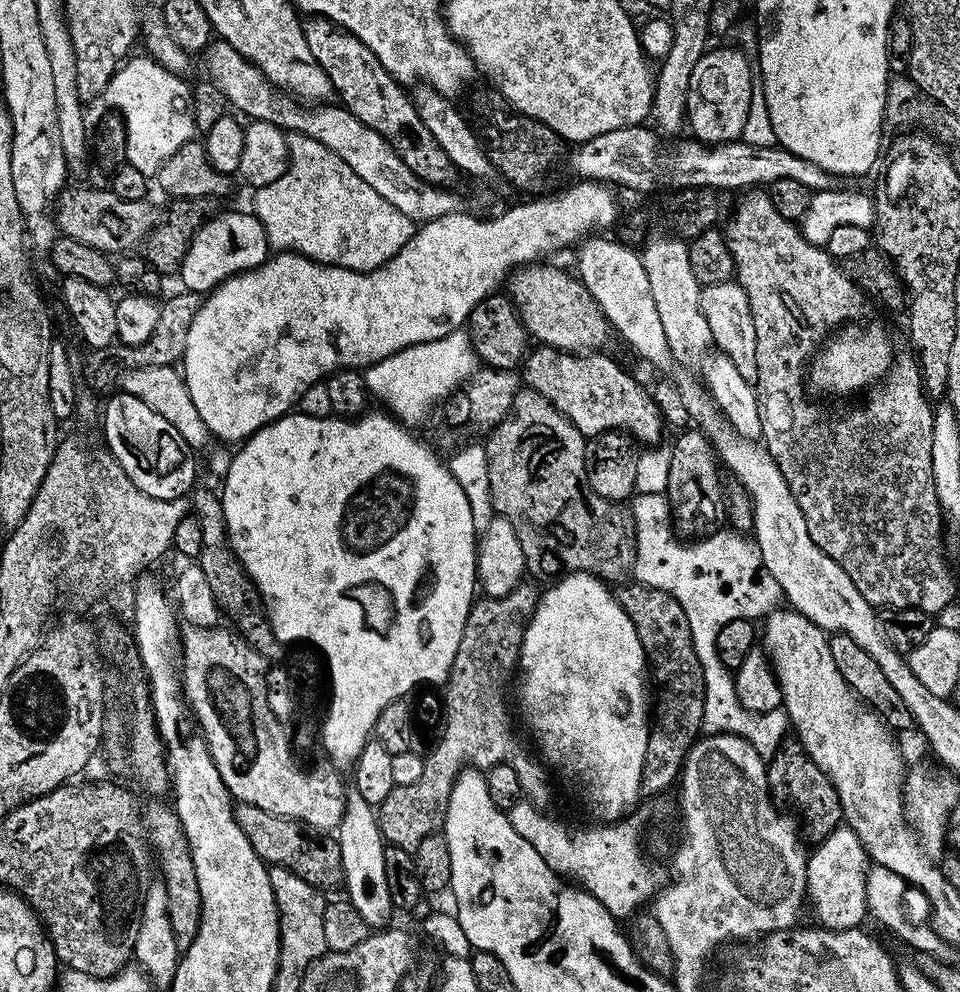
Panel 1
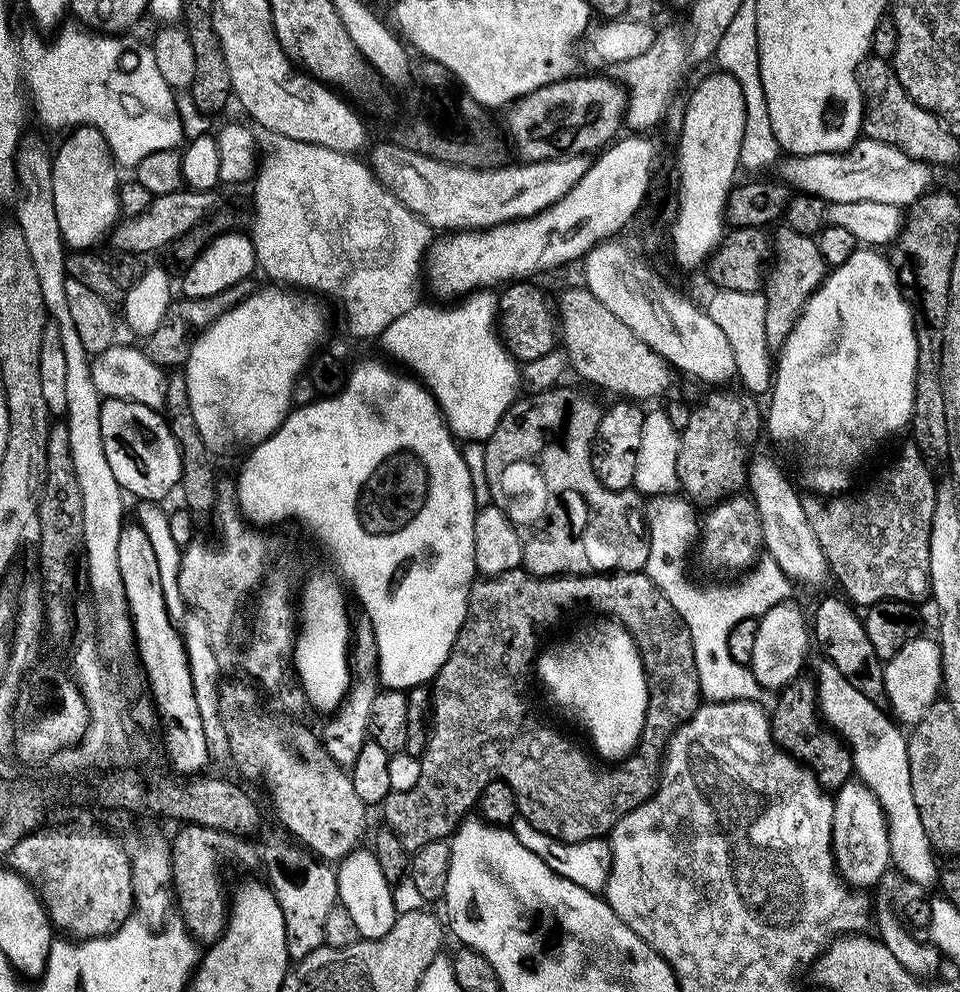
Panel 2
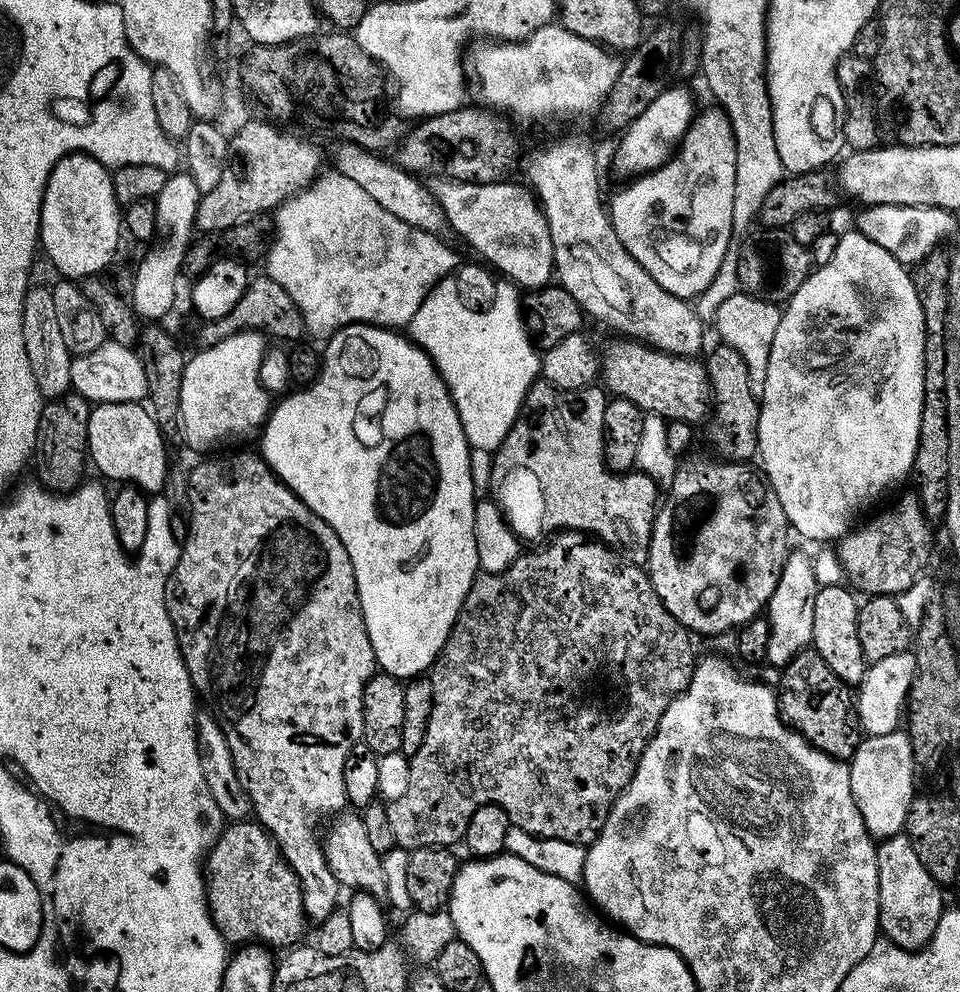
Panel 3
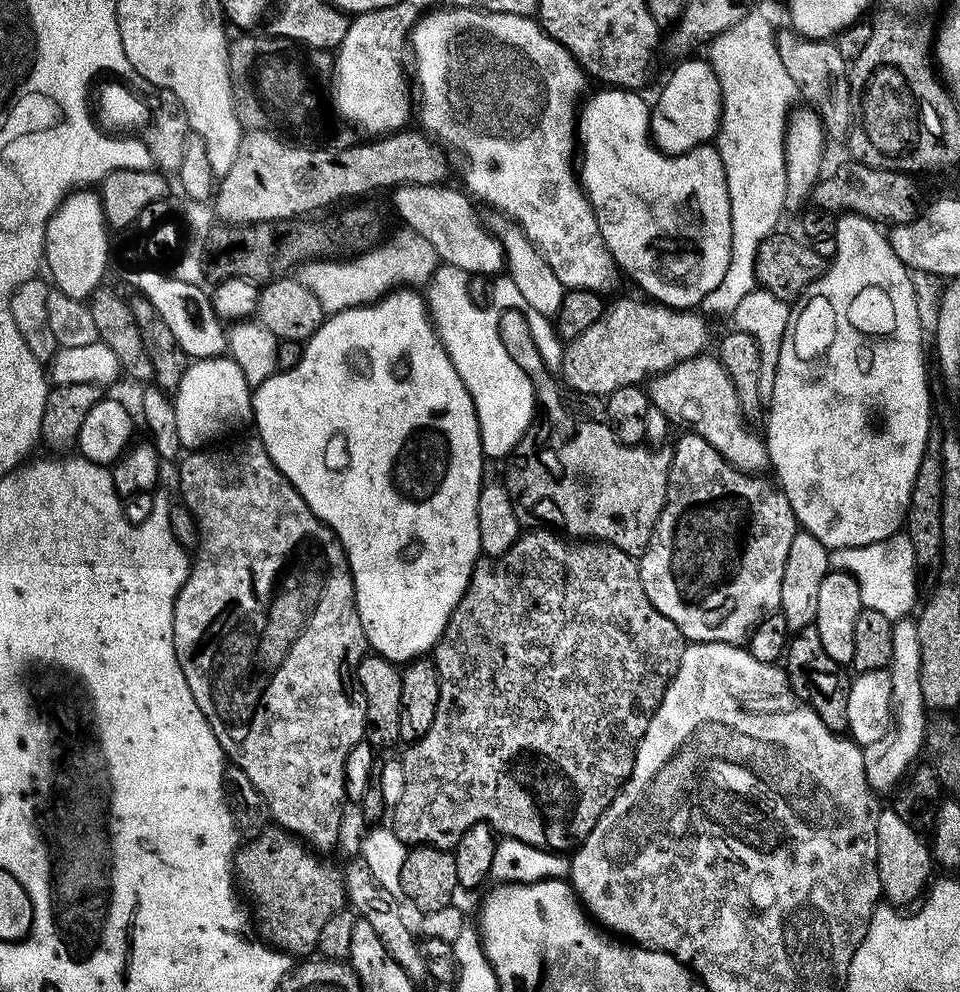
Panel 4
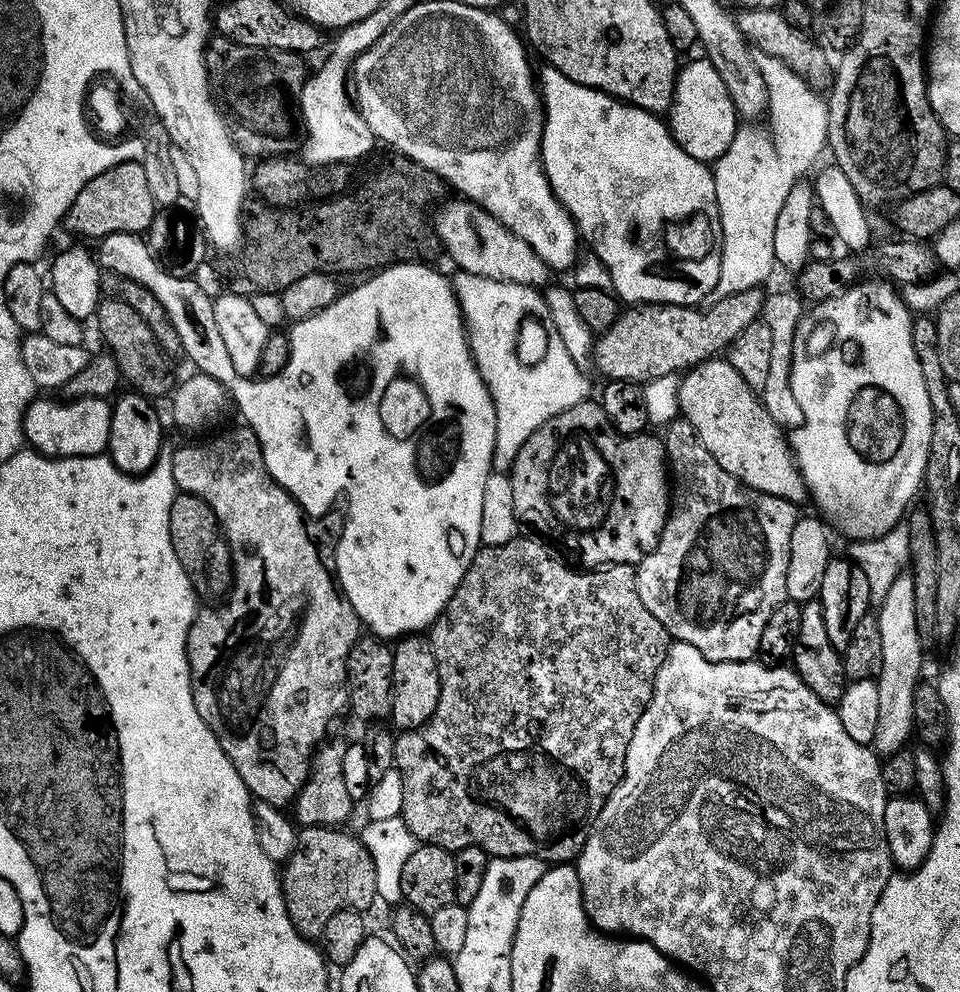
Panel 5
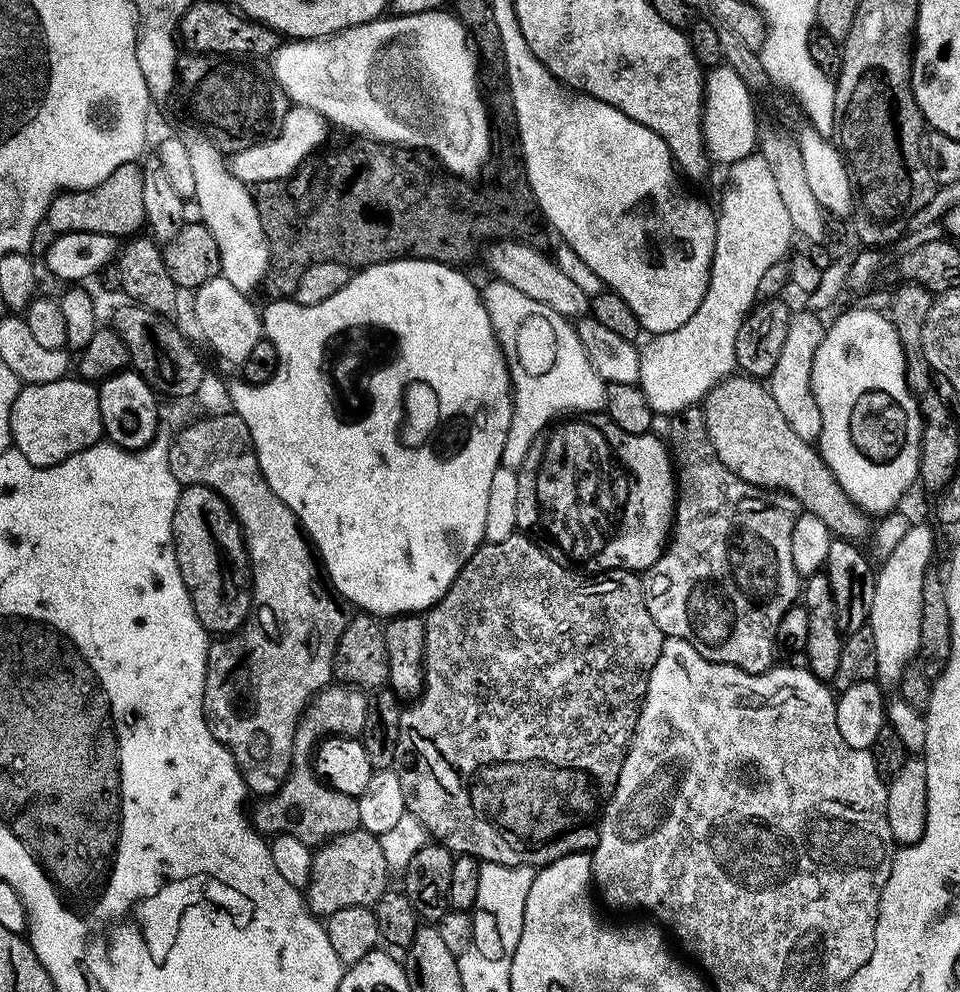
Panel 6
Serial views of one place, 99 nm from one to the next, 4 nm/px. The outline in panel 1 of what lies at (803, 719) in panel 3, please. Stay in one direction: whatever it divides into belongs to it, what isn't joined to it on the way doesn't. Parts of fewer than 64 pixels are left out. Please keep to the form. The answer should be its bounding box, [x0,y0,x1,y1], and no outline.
[766,739,844,842]

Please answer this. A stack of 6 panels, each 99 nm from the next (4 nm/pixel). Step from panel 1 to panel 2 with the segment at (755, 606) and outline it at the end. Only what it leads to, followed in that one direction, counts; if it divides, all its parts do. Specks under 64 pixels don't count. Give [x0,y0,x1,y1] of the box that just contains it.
[644,493,791,708]

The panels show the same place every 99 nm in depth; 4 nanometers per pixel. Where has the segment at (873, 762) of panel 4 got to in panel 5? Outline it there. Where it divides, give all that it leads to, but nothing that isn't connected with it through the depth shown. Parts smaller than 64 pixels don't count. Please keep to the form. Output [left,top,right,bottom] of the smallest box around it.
[871,574,925,757]

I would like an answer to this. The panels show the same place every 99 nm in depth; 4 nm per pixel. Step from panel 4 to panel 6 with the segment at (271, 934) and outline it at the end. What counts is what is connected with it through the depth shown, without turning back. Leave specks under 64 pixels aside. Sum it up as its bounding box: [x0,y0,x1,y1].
[306,830,390,918]

